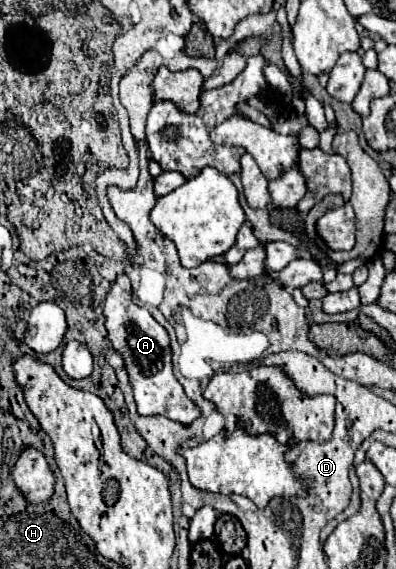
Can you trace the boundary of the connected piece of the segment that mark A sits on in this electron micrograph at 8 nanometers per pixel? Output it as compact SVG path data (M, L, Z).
M125 273L117 275L115 283L103 301L105 329L113 343L113 349L123 357L129 381L133 387L139 415L165 415L177 423L191 425L201 413L195 403L185 395L183 387L171 369L171 349L167 331L151 317L151 313L131 299L131 281Z

